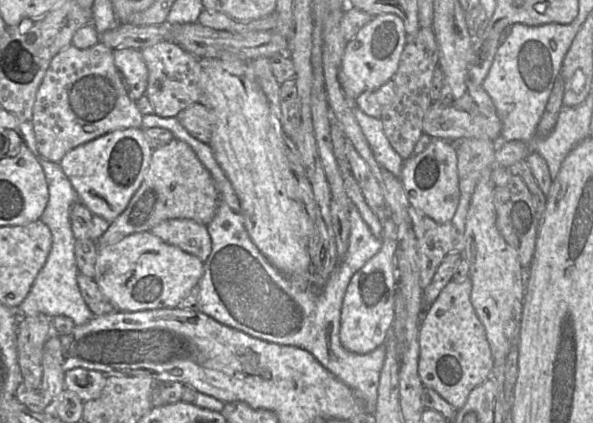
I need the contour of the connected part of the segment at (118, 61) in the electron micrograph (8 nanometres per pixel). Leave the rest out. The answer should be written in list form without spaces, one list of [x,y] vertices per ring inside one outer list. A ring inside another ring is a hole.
[[[135,48],[113,49],[114,62],[118,68],[133,101],[137,101],[146,93],[148,83],[148,68],[141,55]]]

